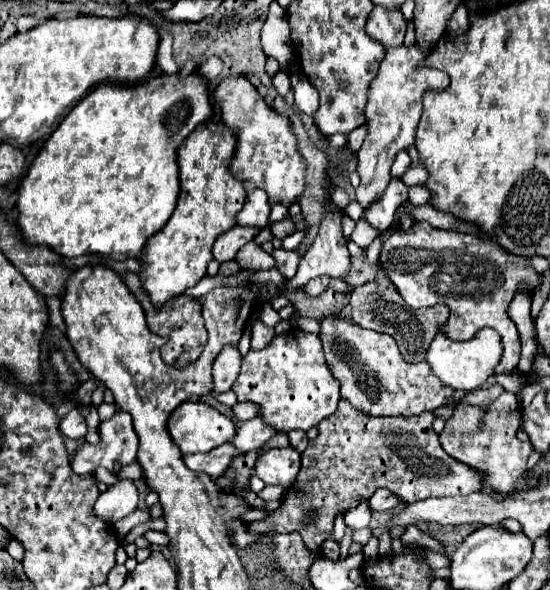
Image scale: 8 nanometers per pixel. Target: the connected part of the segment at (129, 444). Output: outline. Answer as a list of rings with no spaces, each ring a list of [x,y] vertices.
[[[116,411],[116,415],[108,421],[102,421],[100,427],[100,443],[90,445],[82,441],[80,449],[72,457],[72,469],[80,475],[94,473],[98,467],[108,469],[116,475],[114,463],[120,467],[130,465],[138,453],[138,437],[132,427],[132,417],[124,411]]]

